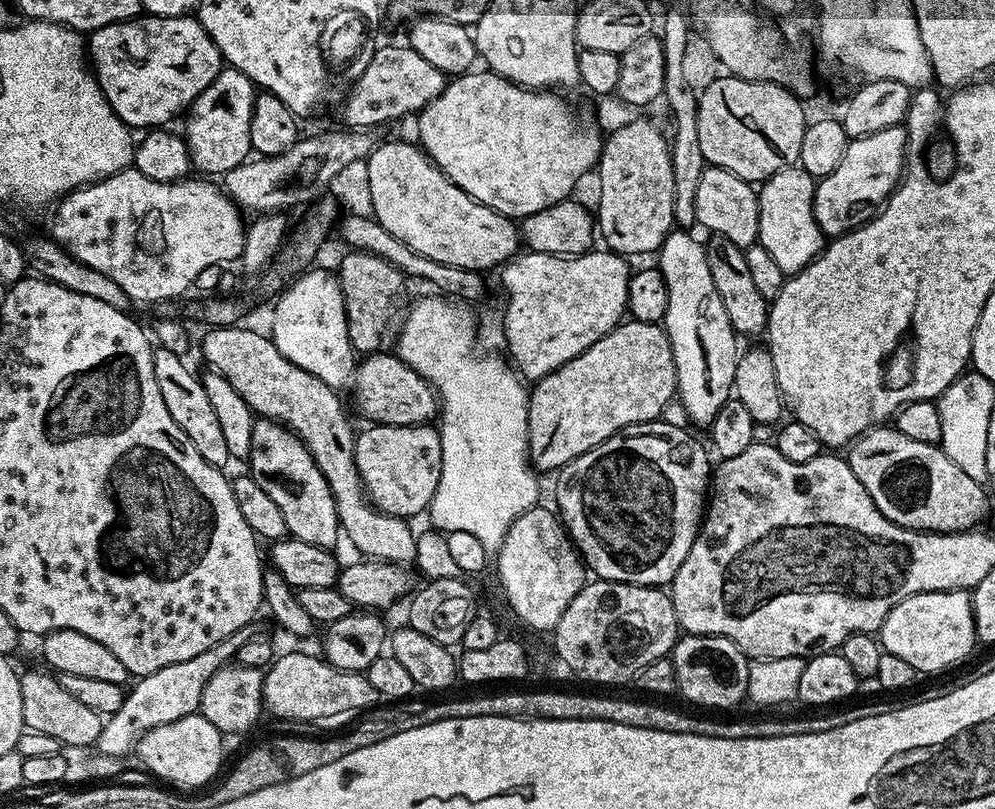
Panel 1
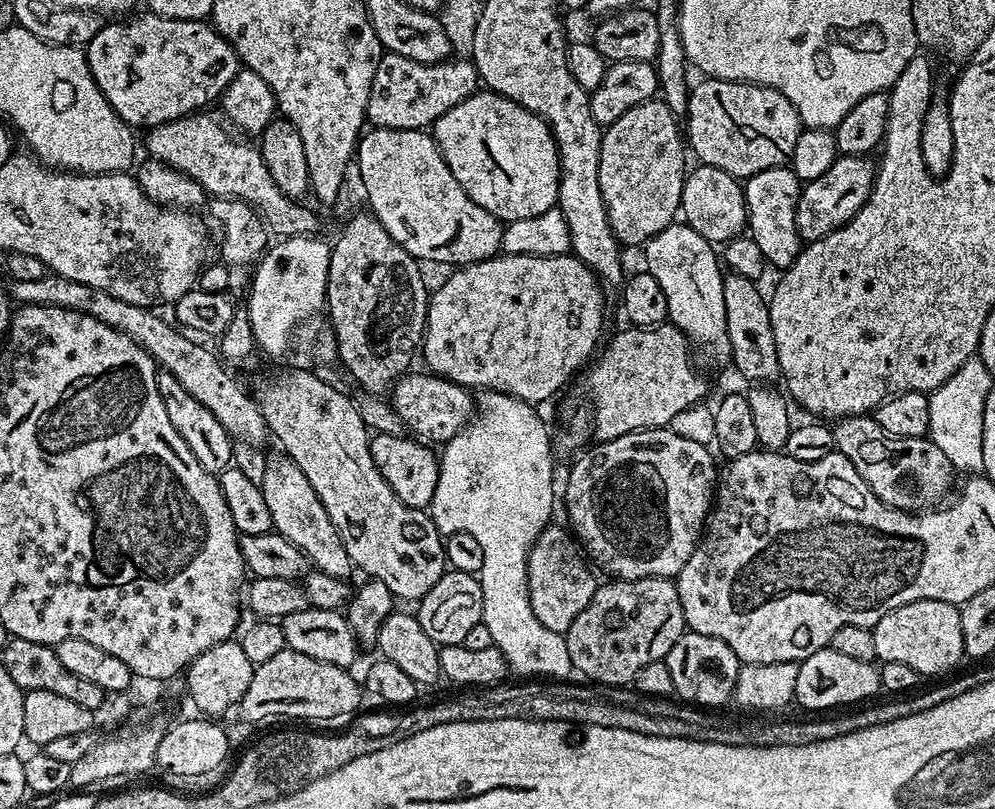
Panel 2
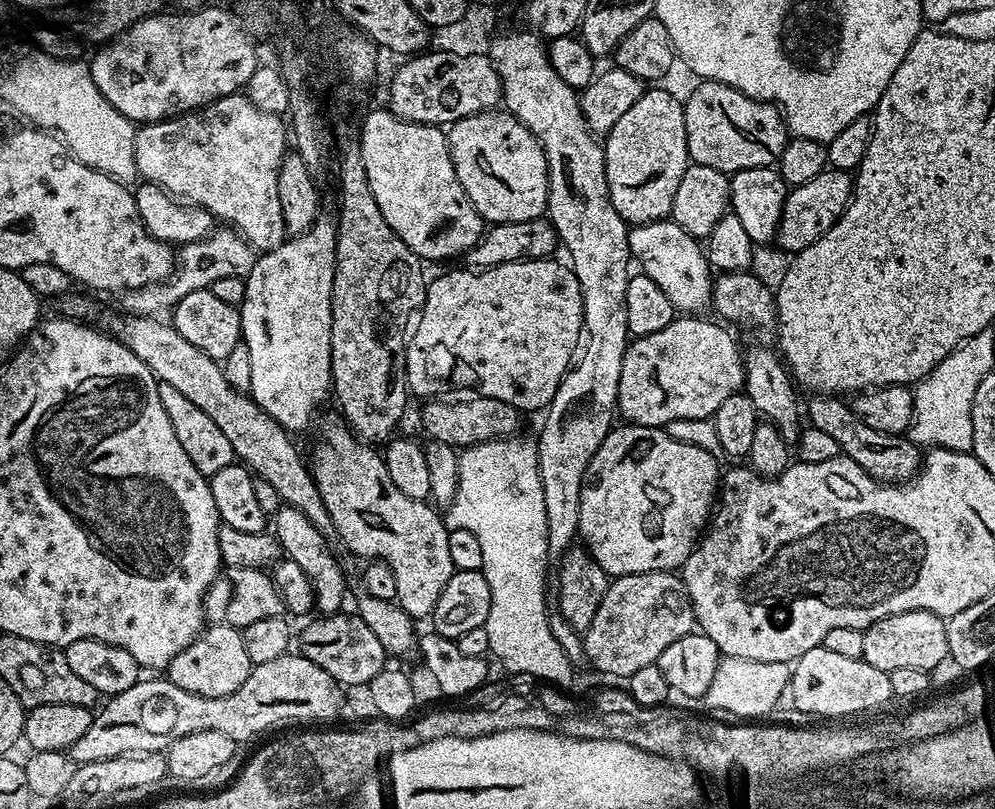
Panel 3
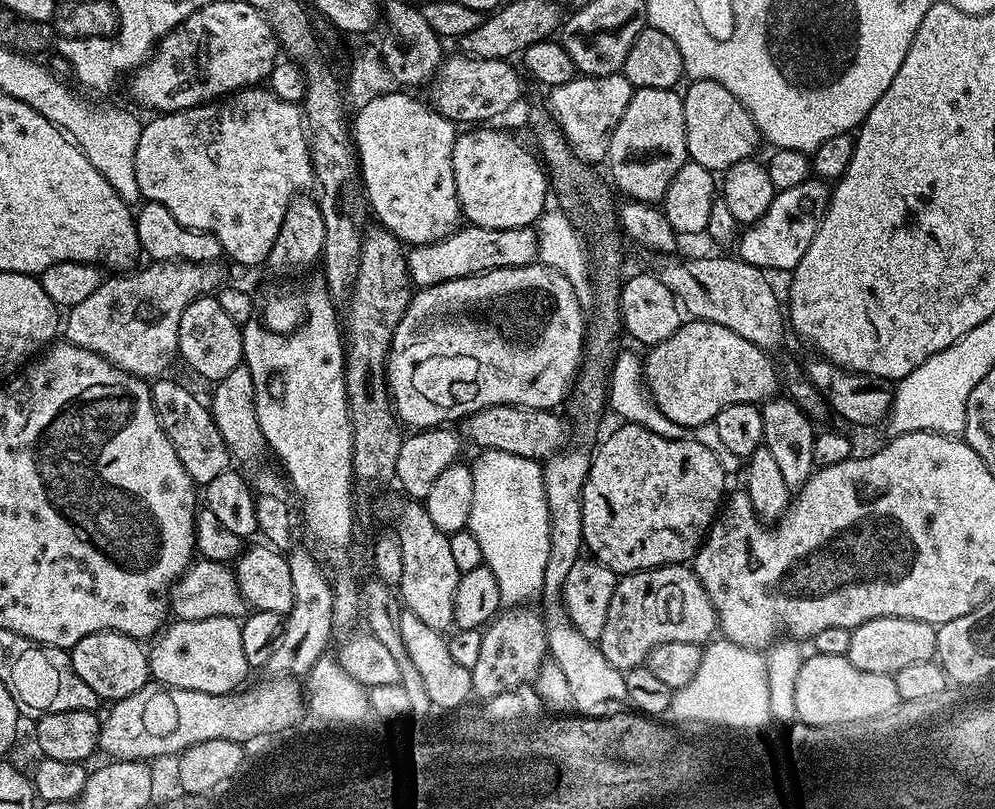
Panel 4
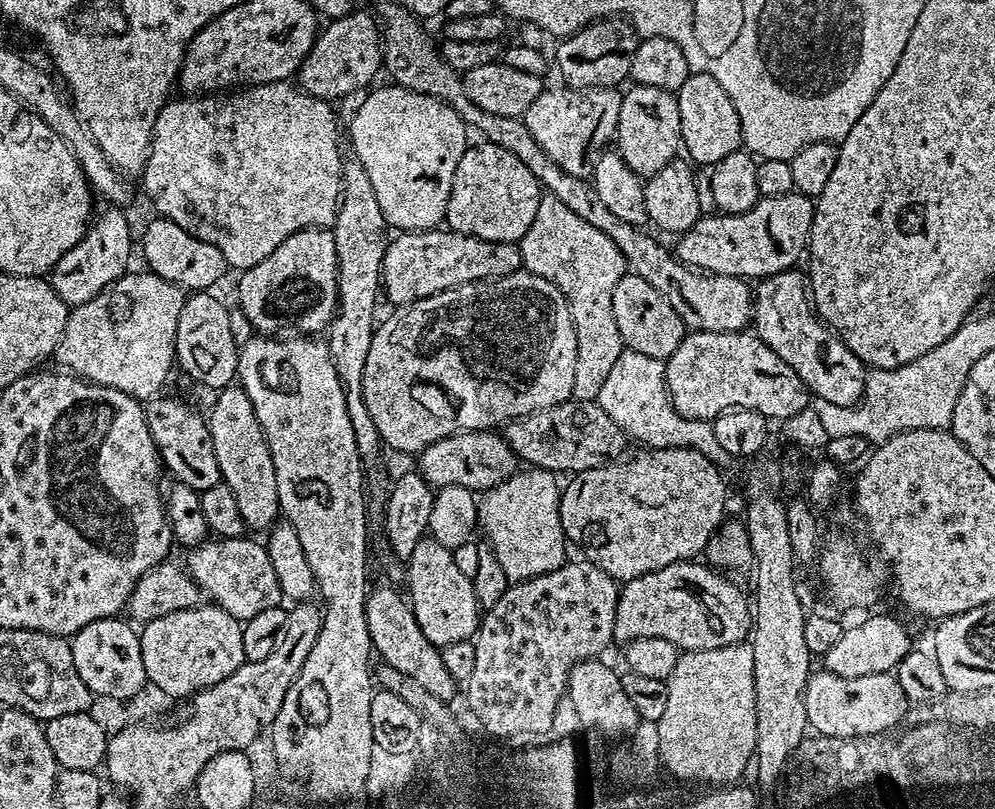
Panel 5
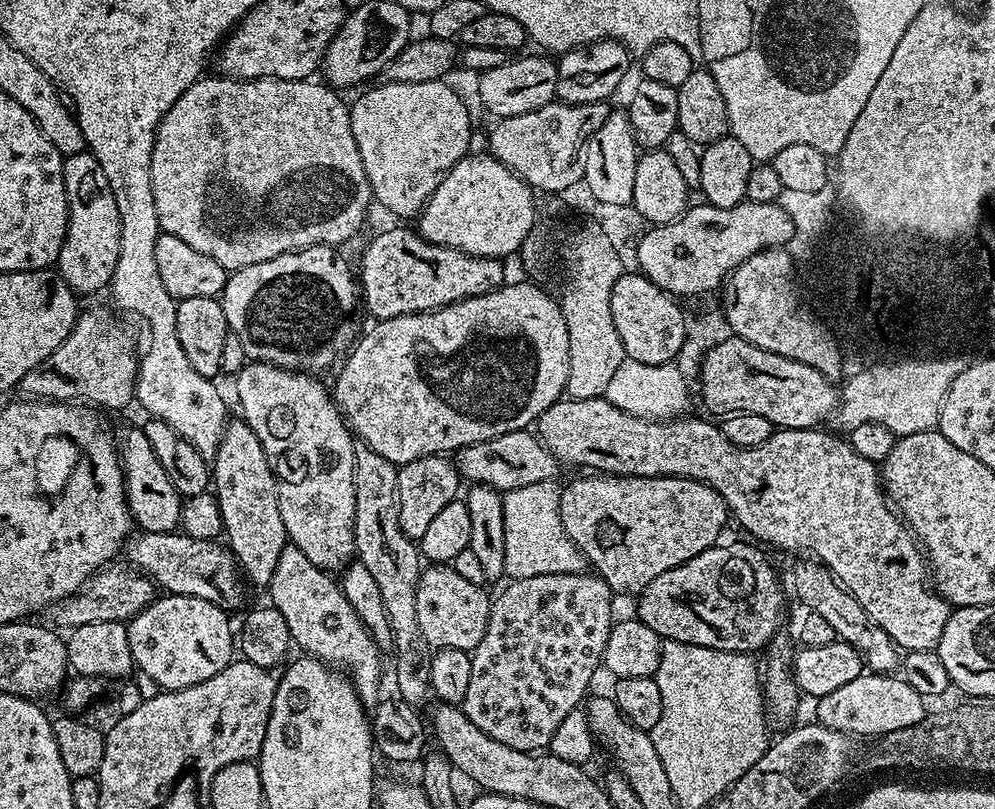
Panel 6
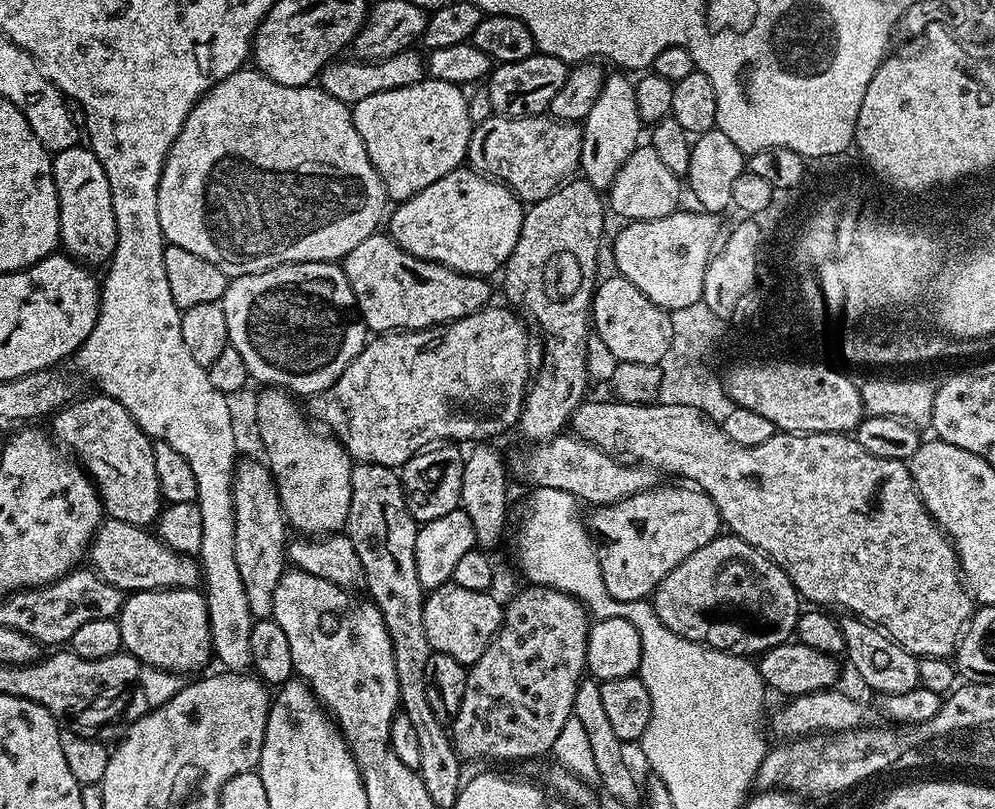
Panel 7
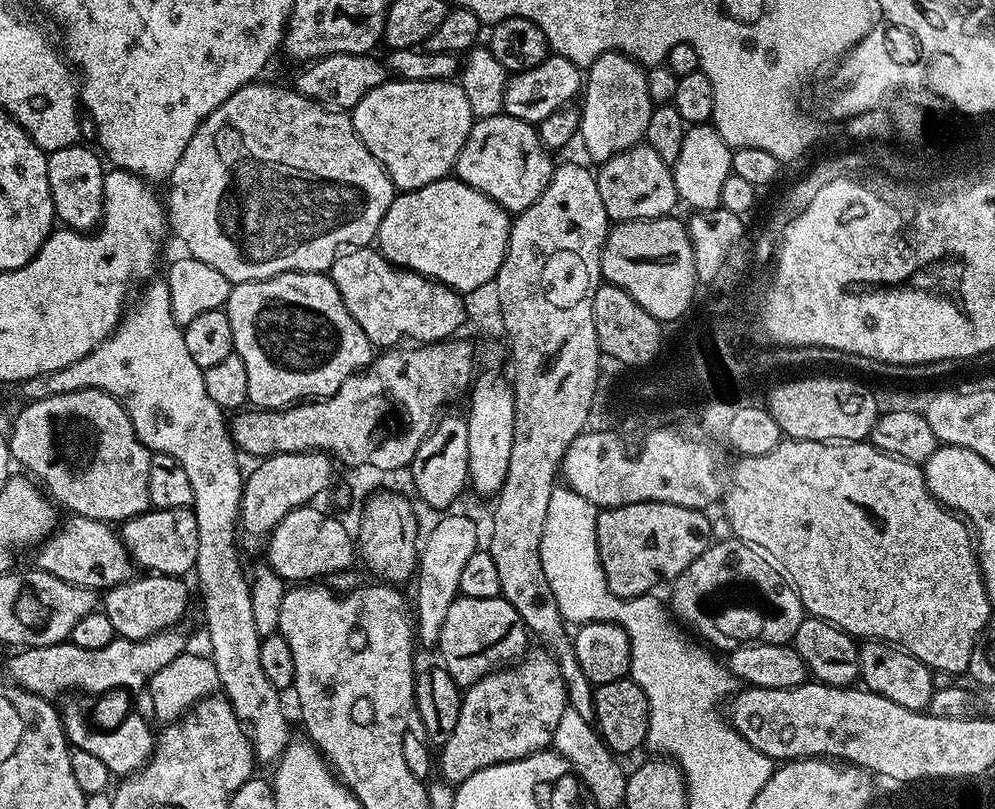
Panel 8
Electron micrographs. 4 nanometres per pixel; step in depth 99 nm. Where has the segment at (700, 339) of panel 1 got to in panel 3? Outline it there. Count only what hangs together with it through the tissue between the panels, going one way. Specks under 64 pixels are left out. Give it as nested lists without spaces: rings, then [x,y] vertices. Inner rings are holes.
[[[671,218],[649,224],[634,224],[628,229],[628,245],[632,260],[640,263],[639,271],[658,282],[662,294],[670,298],[673,309],[680,314],[700,314],[712,302],[713,269],[708,267],[703,247],[697,237],[686,234]]]

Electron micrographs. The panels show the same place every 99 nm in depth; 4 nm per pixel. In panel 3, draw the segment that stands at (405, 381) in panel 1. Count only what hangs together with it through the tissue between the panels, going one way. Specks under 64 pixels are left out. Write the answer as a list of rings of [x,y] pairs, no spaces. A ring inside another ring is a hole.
[[[479,394],[469,395],[469,400],[456,400],[451,404],[448,398],[432,398],[420,412],[420,424],[424,427],[428,440],[446,442],[451,448],[463,450],[473,444],[490,442],[515,436],[521,431],[521,409],[510,406],[506,402],[498,402],[498,398],[490,398]]]

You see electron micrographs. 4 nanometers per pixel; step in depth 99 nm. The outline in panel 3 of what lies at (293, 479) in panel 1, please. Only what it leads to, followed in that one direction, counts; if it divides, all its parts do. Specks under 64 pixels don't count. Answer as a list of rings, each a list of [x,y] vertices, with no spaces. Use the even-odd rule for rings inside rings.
[[[282,506],[276,511],[274,523],[274,535],[283,555],[298,562],[310,582],[314,593],[315,611],[320,614],[339,613],[344,604],[344,572],[340,569],[340,564],[336,561],[337,553],[328,545],[327,538],[318,534],[318,526],[314,526],[314,522],[310,522],[310,518],[302,514],[302,510]]]

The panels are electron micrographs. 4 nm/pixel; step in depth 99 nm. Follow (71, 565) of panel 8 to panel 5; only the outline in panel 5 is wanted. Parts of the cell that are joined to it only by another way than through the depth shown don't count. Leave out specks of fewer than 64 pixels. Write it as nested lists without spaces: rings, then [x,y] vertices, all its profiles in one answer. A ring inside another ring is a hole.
[[[209,538],[205,540],[203,544],[198,545],[197,548],[191,549],[191,551],[187,553],[188,564],[186,563],[186,570],[191,574],[192,581],[199,586],[201,593],[203,593],[211,603],[215,604],[216,607],[226,610],[226,614],[230,614],[235,620],[241,622],[254,618],[254,614],[262,614],[262,610],[281,607],[282,601],[285,599],[280,587],[278,586],[278,577],[274,574],[274,566],[270,563],[270,554],[268,553],[267,547],[265,547],[261,541],[259,544],[256,540],[248,539],[249,538]]]

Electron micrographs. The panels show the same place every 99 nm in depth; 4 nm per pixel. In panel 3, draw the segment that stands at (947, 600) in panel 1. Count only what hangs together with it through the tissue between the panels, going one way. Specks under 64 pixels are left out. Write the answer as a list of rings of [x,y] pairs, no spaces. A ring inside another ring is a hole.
[[[914,610],[887,616],[863,629],[863,634],[863,660],[886,673],[903,668],[931,673],[932,668],[949,659],[948,625],[945,617],[936,616],[933,612]]]

